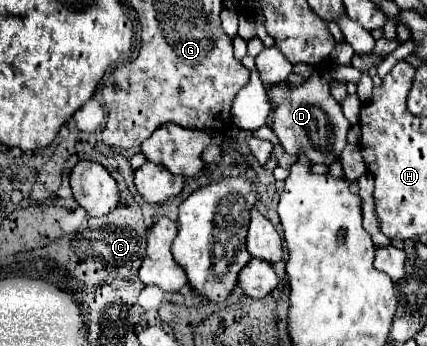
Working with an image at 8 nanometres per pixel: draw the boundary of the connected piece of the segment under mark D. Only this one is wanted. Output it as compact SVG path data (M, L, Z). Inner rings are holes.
M314 72L300 86L290 86L288 80L272 86L268 90L268 102L274 114L270 128L288 154L298 156L298 152L304 152L314 164L322 162L326 166L340 156L342 148L346 146L350 122L342 114L342 106L330 94L330 76L326 72Z

